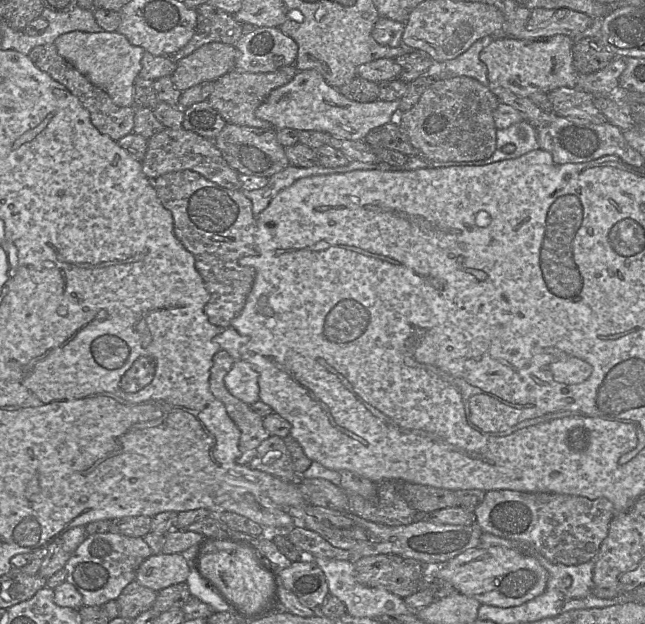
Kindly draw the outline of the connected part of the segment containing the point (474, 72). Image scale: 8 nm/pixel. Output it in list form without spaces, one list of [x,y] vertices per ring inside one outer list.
[[[484,37],[477,40],[471,47],[458,57],[440,62],[441,73],[432,78],[448,78],[453,76],[469,76],[478,80],[489,88],[490,81],[486,65],[480,60],[482,49],[493,40],[493,37]]]

